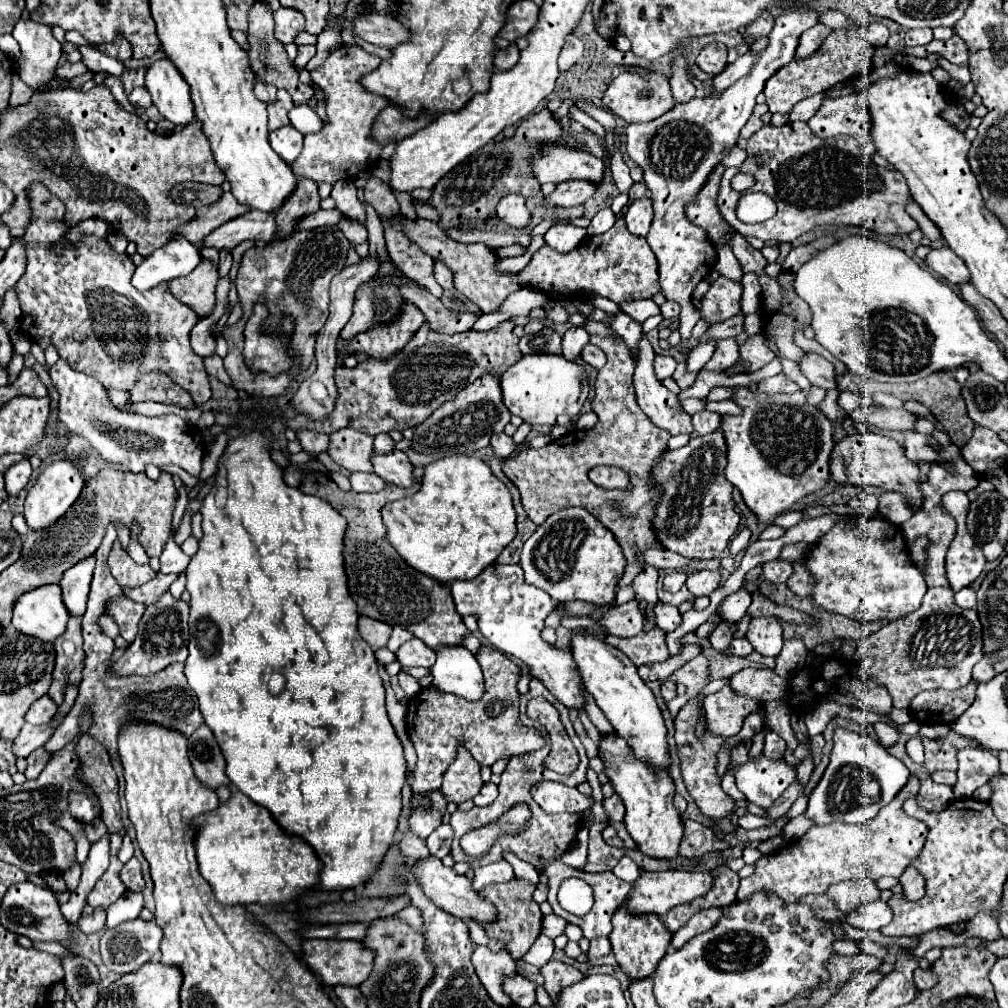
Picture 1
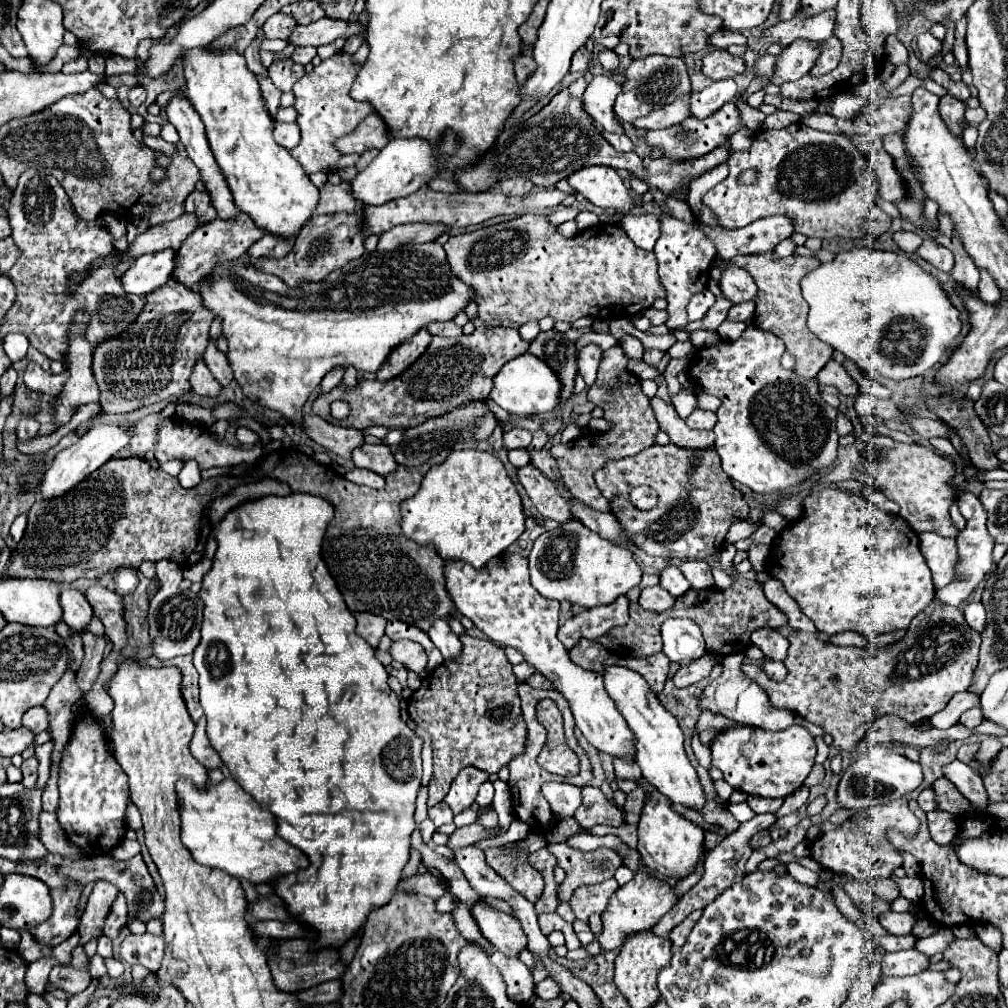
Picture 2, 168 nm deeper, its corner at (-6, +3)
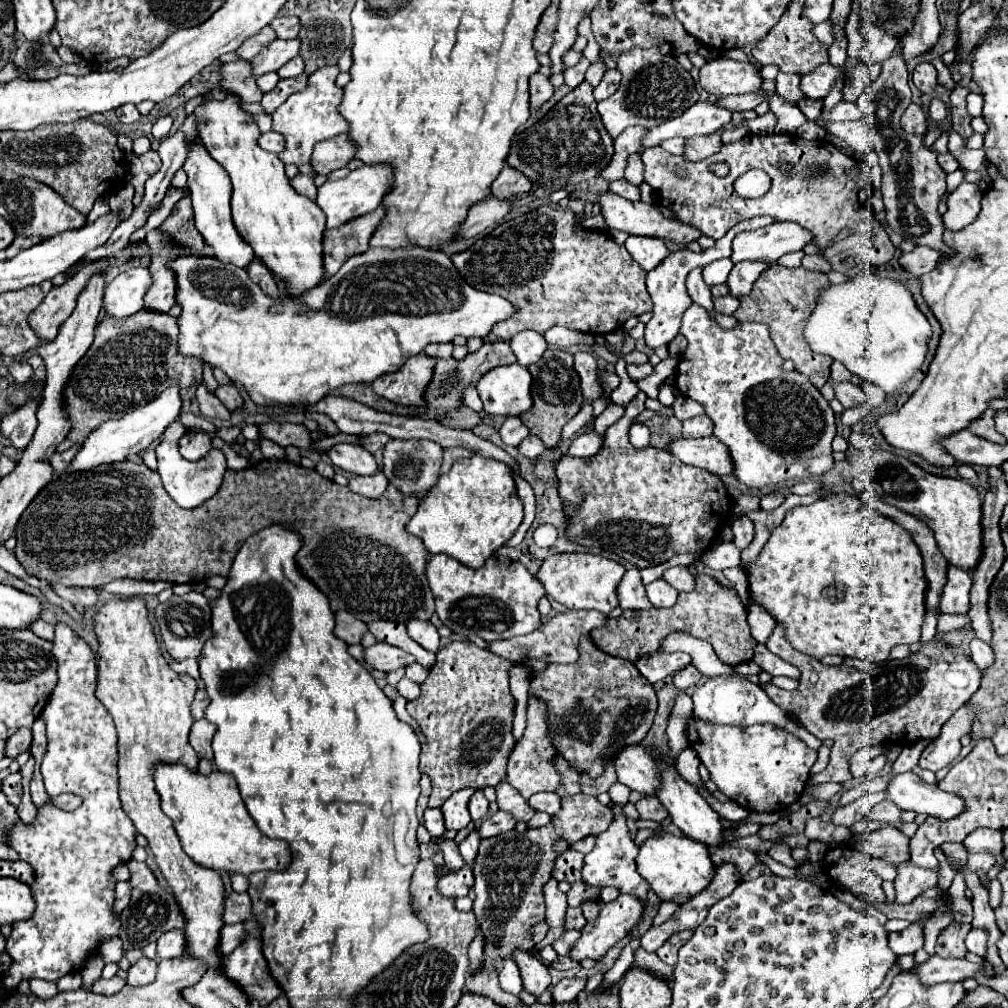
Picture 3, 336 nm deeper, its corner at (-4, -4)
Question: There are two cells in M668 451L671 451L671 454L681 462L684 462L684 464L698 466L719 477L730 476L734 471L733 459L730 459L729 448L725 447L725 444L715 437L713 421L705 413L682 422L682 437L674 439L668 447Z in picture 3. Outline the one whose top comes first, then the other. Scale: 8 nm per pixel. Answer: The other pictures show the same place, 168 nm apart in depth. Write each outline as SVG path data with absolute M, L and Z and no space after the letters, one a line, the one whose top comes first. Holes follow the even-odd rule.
M705 413L682 422L682 437L685 439L705 439L714 436L713 421Z
M714 436L705 439L674 439L668 447L673 456L676 456L684 464L698 466L724 477L730 476L734 471L733 459L730 459L729 448Z

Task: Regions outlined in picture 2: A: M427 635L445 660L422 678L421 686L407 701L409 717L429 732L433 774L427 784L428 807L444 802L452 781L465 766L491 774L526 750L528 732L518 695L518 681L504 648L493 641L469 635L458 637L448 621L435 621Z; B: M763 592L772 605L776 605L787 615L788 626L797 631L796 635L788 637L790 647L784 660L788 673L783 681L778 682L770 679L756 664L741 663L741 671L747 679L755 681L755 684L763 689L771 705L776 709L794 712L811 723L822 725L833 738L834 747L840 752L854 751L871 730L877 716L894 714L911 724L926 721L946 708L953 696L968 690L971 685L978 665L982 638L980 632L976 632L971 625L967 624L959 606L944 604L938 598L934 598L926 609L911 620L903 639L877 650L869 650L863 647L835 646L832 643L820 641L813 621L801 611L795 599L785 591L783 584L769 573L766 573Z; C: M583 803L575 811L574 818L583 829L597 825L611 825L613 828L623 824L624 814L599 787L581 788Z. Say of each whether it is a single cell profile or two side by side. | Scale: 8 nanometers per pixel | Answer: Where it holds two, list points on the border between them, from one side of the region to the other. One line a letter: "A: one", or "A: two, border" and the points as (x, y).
A: two, border (460, 637), (462, 649), (459, 656), (445, 661)
B: one
C: one

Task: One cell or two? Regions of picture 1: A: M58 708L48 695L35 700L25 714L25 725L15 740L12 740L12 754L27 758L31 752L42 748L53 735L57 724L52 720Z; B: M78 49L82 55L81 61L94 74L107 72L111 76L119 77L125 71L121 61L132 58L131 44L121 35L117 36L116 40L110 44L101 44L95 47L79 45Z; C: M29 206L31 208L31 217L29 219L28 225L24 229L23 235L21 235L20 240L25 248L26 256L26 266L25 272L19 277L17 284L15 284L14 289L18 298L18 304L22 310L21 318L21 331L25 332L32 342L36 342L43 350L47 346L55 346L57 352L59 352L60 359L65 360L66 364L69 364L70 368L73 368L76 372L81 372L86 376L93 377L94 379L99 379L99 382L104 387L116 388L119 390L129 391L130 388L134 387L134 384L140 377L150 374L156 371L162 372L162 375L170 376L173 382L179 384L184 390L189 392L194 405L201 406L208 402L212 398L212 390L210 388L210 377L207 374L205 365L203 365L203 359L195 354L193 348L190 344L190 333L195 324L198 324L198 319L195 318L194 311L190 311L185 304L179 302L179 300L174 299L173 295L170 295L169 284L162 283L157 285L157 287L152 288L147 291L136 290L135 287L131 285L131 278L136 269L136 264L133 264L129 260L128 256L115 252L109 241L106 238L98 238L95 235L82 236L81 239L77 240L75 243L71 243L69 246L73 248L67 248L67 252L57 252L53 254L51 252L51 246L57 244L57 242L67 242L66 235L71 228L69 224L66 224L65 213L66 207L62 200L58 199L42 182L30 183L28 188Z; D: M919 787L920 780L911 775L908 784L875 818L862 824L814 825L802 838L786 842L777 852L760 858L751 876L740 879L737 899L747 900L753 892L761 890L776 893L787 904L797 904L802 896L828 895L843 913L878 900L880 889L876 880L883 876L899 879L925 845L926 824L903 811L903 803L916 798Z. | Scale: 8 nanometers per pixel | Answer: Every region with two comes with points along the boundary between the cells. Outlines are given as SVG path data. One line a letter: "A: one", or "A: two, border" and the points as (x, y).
A: two, border (52, 720), (43, 724), (26, 723)
B: two, border (94, 47), (107, 54), (120, 61)
C: one
D: two, border (875, 880), (871, 877), (844, 879), (833, 883), (825, 891), (826, 894)

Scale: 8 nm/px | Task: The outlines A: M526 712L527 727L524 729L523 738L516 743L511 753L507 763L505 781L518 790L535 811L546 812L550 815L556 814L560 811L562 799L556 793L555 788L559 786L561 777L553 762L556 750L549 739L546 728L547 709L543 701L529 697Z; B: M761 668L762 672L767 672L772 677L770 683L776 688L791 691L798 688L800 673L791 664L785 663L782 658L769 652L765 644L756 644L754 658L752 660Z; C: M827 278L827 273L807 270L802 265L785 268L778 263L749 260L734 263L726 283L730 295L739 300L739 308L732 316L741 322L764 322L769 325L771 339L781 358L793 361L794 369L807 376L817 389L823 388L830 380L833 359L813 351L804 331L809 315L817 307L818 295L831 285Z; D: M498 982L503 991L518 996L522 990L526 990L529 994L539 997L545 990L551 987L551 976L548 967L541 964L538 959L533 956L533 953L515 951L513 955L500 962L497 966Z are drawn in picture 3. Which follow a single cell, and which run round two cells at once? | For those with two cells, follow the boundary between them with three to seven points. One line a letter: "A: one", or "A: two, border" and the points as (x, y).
A: two, border (554, 791), (534, 792), (528, 800)
B: two, border (772, 677), (780, 675), (798, 681)
C: two, border (770, 263), (753, 282), (749, 291), (738, 298)
D: two, border (511, 956), (519, 970), (523, 989)

